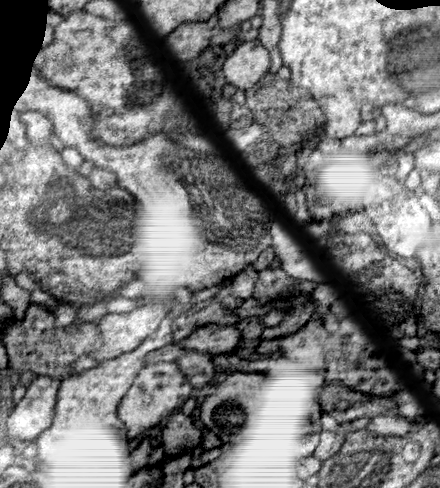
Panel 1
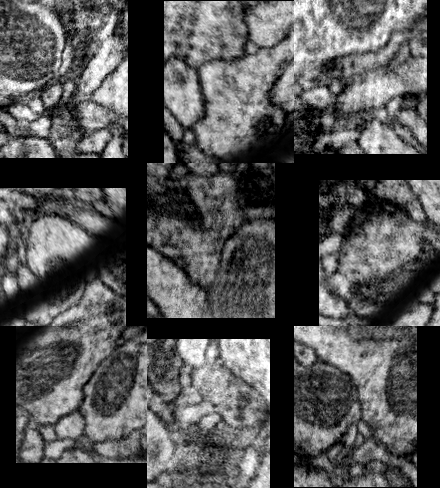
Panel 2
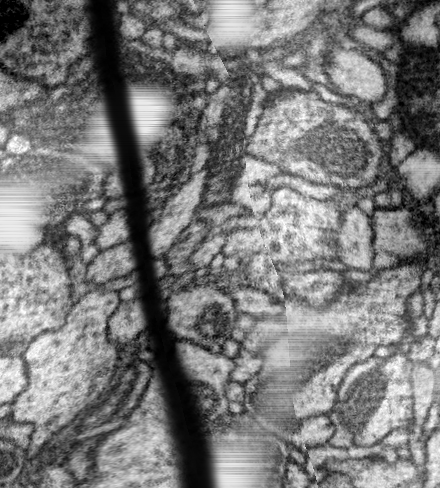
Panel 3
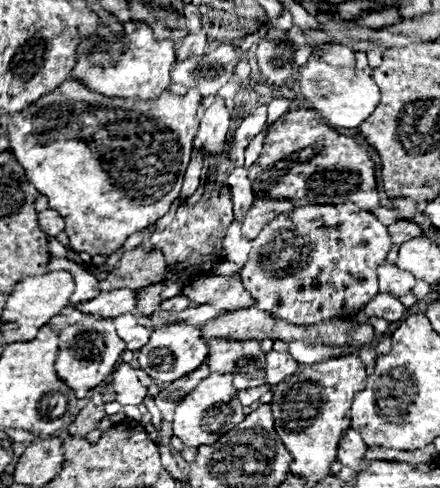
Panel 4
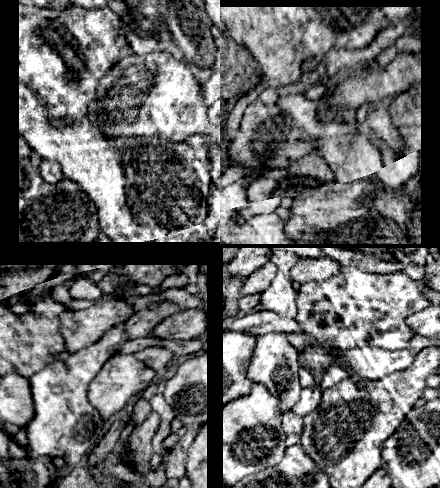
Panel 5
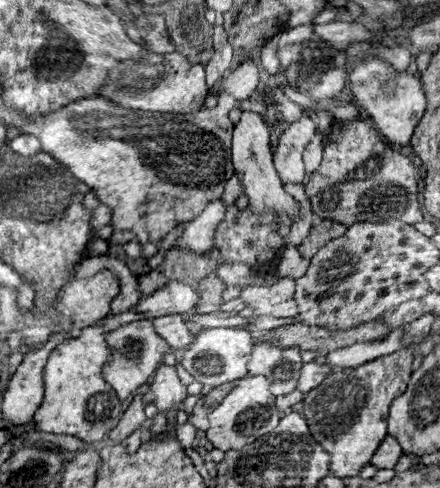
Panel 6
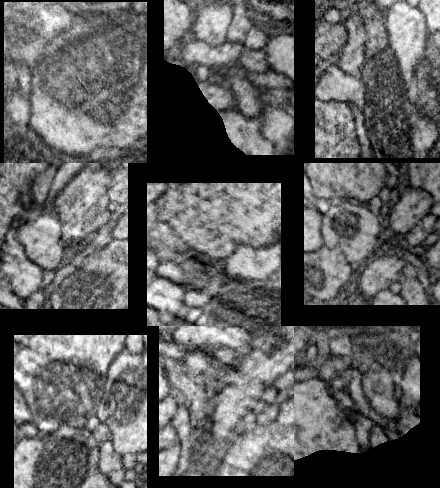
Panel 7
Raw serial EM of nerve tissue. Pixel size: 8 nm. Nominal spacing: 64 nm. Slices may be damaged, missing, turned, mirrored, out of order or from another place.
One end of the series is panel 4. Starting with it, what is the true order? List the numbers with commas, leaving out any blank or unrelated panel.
4, 6, 1, 5, 2, 3, 7

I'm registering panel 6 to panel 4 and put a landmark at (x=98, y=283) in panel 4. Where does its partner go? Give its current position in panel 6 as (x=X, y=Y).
(x=143, y=282)

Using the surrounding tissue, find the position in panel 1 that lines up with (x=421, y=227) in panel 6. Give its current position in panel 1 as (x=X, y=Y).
(x=412, y=342)

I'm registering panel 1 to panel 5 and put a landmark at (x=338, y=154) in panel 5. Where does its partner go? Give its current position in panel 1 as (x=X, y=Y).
(x=389, y=214)

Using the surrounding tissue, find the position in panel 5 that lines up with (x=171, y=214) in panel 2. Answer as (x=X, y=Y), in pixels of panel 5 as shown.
(x=40, y=43)

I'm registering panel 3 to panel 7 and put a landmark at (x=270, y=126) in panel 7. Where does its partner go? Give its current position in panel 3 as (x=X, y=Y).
(x=425, y=37)

